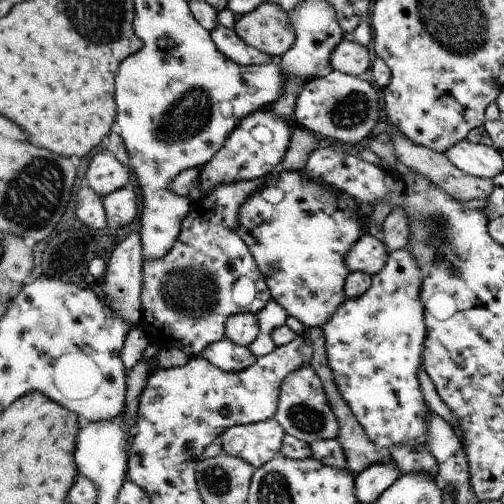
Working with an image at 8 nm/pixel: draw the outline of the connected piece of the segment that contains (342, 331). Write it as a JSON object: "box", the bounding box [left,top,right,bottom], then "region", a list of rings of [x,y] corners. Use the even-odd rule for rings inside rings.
{"box":[321,248,430,449],"region":[[[404,248],[389,253],[386,266],[371,278],[372,286],[368,292],[364,292],[360,298],[347,297],[333,317],[321,326],[326,338],[328,364],[334,372],[334,384],[338,386],[338,392],[357,415],[358,422],[374,444],[388,449],[398,446],[416,448],[428,442],[426,418],[430,414],[418,382],[426,338],[424,308],[420,302],[422,272],[414,256]]]}

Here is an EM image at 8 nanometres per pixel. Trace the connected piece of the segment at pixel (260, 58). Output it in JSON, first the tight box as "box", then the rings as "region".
{"box":[211,25,275,66],"region":[[[218,25],[211,32],[214,44],[226,58],[230,58],[232,62],[242,64],[244,66],[265,65],[275,60],[270,54],[256,50],[249,43],[244,42],[237,34],[234,28],[226,28],[226,26]]]}

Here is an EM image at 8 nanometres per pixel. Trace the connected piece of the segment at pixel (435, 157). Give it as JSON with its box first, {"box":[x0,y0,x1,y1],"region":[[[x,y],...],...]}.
{"box":[390,130,493,202],"region":[[[394,130],[390,136],[398,161],[402,162],[404,166],[408,166],[408,168],[412,168],[412,170],[416,170],[417,173],[425,176],[432,184],[436,184],[436,186],[444,190],[450,198],[468,202],[468,200],[474,199],[488,199],[490,194],[492,194],[493,179],[475,177],[462,172],[445,154],[434,152],[434,150],[430,150],[430,148],[412,142],[410,138],[406,138],[406,136],[398,130]]]}

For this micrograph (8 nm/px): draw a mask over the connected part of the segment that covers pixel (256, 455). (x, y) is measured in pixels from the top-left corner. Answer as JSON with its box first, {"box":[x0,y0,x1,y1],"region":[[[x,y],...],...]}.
{"box":[220,419,285,469],"region":[[[274,419],[224,430],[220,444],[225,455],[242,458],[255,469],[273,460],[285,442],[285,430]]]}

